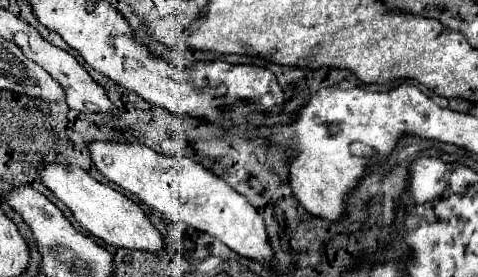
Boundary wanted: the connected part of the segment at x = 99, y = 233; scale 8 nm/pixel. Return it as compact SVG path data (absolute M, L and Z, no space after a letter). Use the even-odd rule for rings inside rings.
M45 165L39 171L39 177L45 187L49 187L57 199L61 199L73 213L73 217L81 223L83 229L87 229L91 235L103 239L107 245L125 247L125 249L137 249L137 251L149 251L159 253L165 247L165 239L161 231L149 221L149 217L143 213L143 209L127 199L117 189L97 183L87 171L75 165Z

